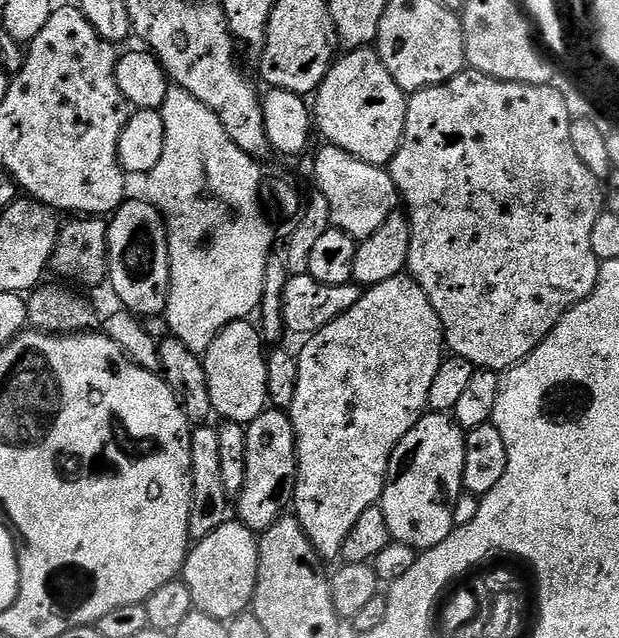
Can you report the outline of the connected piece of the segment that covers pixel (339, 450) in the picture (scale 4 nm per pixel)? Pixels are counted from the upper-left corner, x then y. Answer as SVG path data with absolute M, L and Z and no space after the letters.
M401 274L390 278L386 282L378 282L374 287L367 289L361 295L358 302L354 302L354 306L350 306L350 310L346 310L346 314L342 314L338 318L334 318L334 322L330 322L330 326L326 326L322 330L313 332L311 336L307 337L303 341L304 349L299 349L298 352L298 390L294 394L294 402L290 409L290 415L292 418L292 425L294 426L294 434L296 435L296 489L292 491L292 504L294 505L294 515L296 521L302 526L302 530L306 530L306 538L310 538L310 542L314 546L314 550L325 561L336 560L340 555L342 546L346 542L346 538L350 535L350 530L354 530L354 522L358 522L358 518L362 518L362 514L366 514L366 510L377 507L380 503L380 496L384 493L384 483L388 477L388 463L390 458L394 454L394 450L398 446L398 442L402 442L402 438L406 438L406 434L410 434L410 430L416 423L422 419L426 414L428 408L428 399L430 398L430 385L434 383L435 376L438 375L438 366L442 366L442 362L446 358L446 345L444 342L444 327L442 322L438 318L438 314L434 310L434 306L430 306L430 298L426 298L424 291L416 285L416 281L412 279L411 275Z

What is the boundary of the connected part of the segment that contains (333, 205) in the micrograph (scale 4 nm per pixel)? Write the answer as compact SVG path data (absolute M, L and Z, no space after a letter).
M330 143L323 147L316 152L312 172L320 187L317 188L319 195L324 196L330 206L331 227L341 228L357 242L370 238L370 234L374 234L398 208L398 193L391 171L378 164L362 162L362 158L354 158L354 154Z

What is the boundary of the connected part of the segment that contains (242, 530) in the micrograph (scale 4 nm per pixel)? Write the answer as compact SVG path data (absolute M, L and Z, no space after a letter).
M230 518L214 534L195 541L184 563L182 579L190 590L195 611L210 614L210 618L231 622L235 616L249 611L258 578L260 541L239 519Z

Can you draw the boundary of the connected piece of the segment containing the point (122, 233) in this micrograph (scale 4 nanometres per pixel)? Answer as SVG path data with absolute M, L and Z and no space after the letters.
M147 198L125 199L111 213L108 225L108 278L112 292L123 307L141 318L163 316L168 305L170 254L168 228L159 208Z

